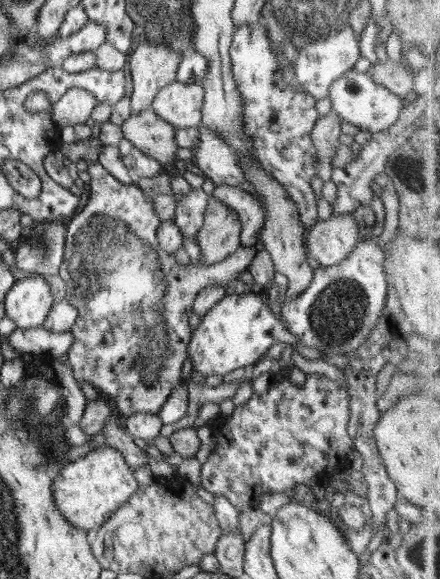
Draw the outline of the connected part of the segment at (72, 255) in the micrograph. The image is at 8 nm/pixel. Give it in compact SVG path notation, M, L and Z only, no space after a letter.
M101 164L88 165L91 180L86 185L86 196L89 200L82 210L67 220L64 261L60 267L60 276L67 284L65 300L79 312L70 330L74 341L66 352L68 364L80 388L82 383L92 384L101 395L111 400L116 413L126 417L135 413L157 415L182 379L192 337L189 317L195 297L208 286L226 289L231 280L246 278L257 250L254 245L241 245L225 260L215 264L184 266L177 263L174 255L165 252L158 243L156 234L162 220L155 212L153 198L149 198L137 184L121 184Z

